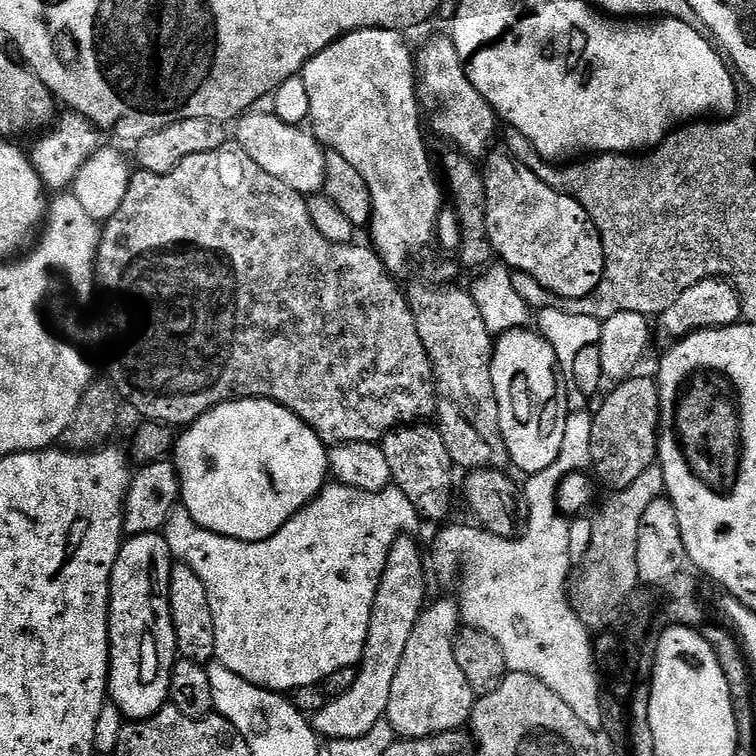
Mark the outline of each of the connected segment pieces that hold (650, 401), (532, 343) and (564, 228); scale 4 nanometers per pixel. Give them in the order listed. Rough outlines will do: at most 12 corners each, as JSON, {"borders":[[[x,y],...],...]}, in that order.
{"borders":[[[633,374],[595,409],[591,471],[613,493],[657,463],[658,384]],[[539,331],[495,341],[492,377],[511,467],[546,470],[570,405]],[[511,152],[482,168],[486,230],[509,269],[564,300],[604,277],[573,196]]]}

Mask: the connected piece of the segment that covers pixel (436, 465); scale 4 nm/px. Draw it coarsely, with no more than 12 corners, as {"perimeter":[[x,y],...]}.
{"perimeter":[[439,427],[382,441],[392,484],[417,517],[449,519],[454,465]]}

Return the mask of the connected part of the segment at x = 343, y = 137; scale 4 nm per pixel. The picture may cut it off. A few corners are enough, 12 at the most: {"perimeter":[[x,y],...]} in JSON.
{"perimeter":[[394,28],[345,32],[302,69],[311,131],[372,199],[389,272],[392,200],[442,208]]}

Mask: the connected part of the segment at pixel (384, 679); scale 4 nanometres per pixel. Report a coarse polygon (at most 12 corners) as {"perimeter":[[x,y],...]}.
{"perimeter":[[419,546],[386,558],[356,681],[310,723],[325,741],[362,738],[424,613]]}

